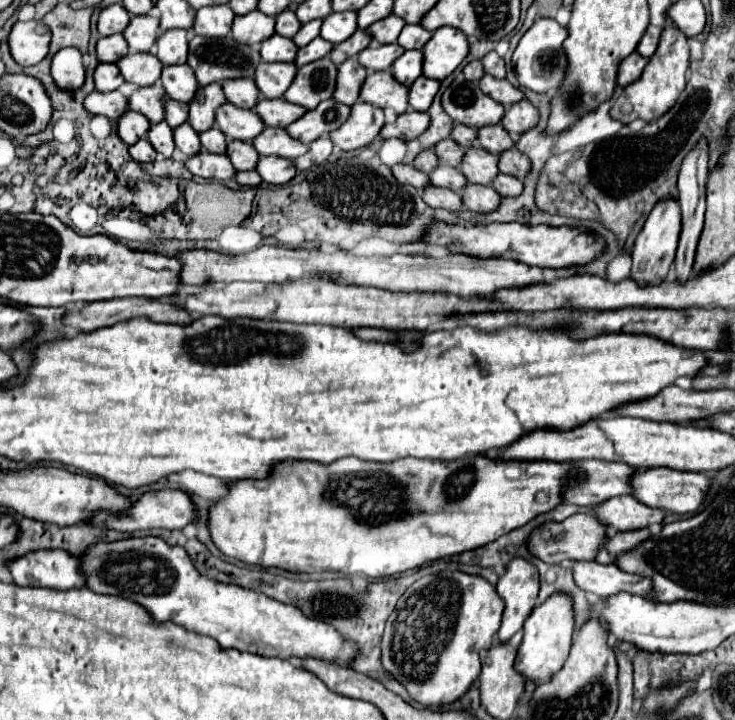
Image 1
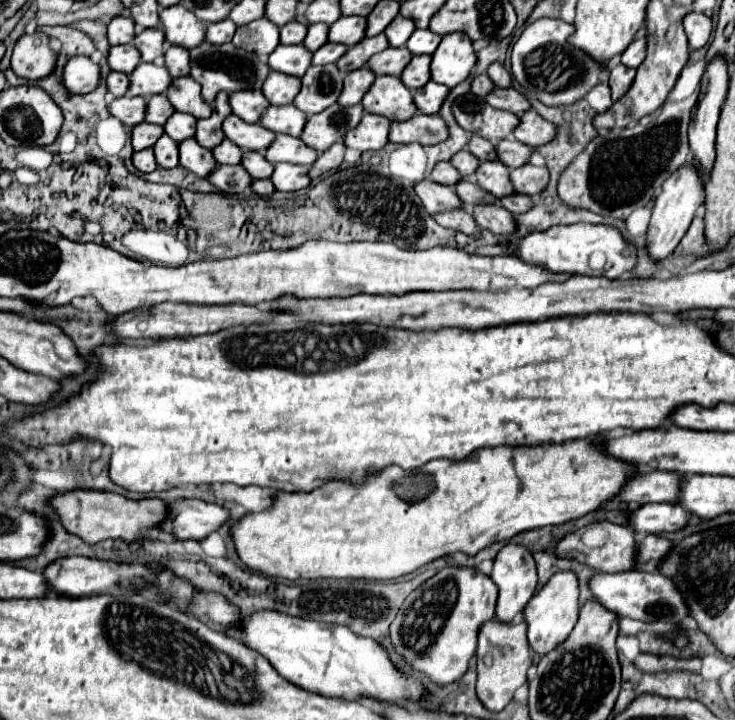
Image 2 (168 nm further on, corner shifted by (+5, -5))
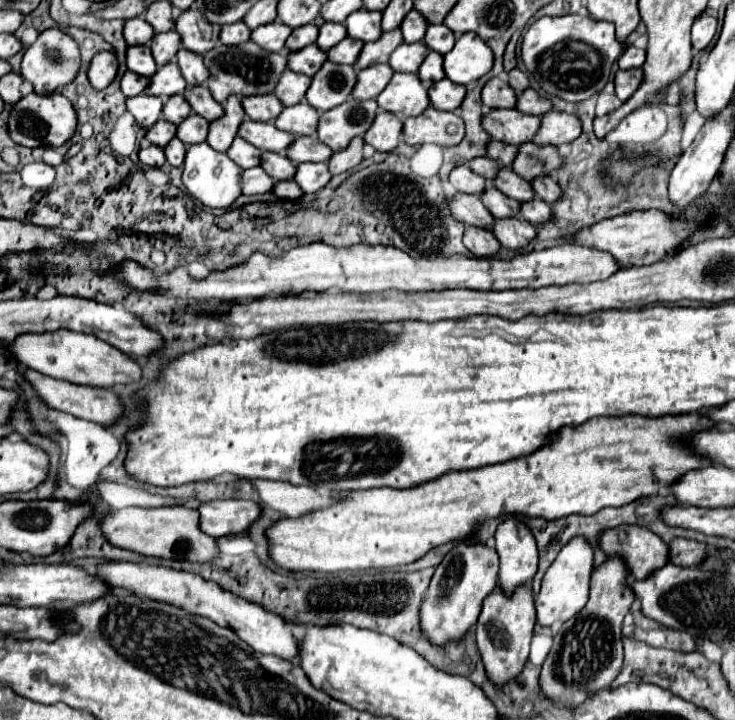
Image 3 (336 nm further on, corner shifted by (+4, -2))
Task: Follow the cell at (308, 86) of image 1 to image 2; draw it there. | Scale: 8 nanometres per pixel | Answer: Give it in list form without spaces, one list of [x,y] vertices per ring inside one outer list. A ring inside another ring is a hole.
[[[311,65],[301,81],[303,87],[293,105],[307,115],[325,111],[327,107],[337,103],[343,91],[343,75],[337,65]]]

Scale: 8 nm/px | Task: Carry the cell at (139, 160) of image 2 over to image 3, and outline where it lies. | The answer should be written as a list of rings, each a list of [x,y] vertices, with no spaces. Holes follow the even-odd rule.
[[[150,144],[150,146],[146,146],[146,148],[140,148],[138,156],[140,156],[140,162],[142,162],[142,164],[152,166],[152,168],[160,168],[160,166],[164,166],[164,162],[166,162],[164,150],[162,150],[160,146],[154,146],[154,144]]]

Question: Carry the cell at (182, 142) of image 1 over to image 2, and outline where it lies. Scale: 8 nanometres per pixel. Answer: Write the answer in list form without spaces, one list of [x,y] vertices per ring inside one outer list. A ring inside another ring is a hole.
[[[185,139],[183,143],[179,143],[179,165],[205,179],[209,173],[215,171],[217,161],[213,153],[201,147],[195,139]]]

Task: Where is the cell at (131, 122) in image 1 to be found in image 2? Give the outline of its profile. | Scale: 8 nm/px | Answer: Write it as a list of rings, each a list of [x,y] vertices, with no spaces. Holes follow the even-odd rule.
[[[151,123],[135,125],[135,127],[133,127],[133,137],[131,137],[133,149],[135,149],[135,151],[141,151],[141,149],[147,149],[147,147],[153,147],[153,143],[155,143],[163,133],[165,133],[165,131],[163,131],[161,125],[151,125]]]

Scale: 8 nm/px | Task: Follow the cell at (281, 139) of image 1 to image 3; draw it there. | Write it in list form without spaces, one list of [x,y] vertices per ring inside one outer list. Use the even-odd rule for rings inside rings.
[[[298,136],[286,148],[284,156],[290,158],[294,164],[300,164],[300,162],[326,162],[332,156],[332,150],[326,148],[324,144],[320,144],[320,140],[316,136],[312,136],[312,138]]]

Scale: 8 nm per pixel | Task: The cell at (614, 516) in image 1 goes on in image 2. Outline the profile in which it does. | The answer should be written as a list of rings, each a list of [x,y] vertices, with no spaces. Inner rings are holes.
[[[647,503],[631,511],[631,527],[637,533],[671,533],[687,527],[691,517],[693,513],[673,503]]]

